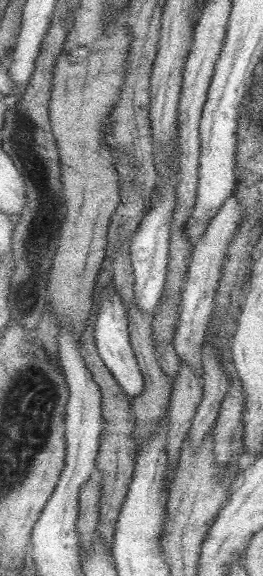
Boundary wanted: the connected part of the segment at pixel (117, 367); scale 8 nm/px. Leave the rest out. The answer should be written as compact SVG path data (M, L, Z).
M112 284L105 286L99 294L96 314L92 323L92 338L95 351L103 366L109 371L121 391L125 393L125 397L135 399L144 387L144 380L130 348L126 311Z

